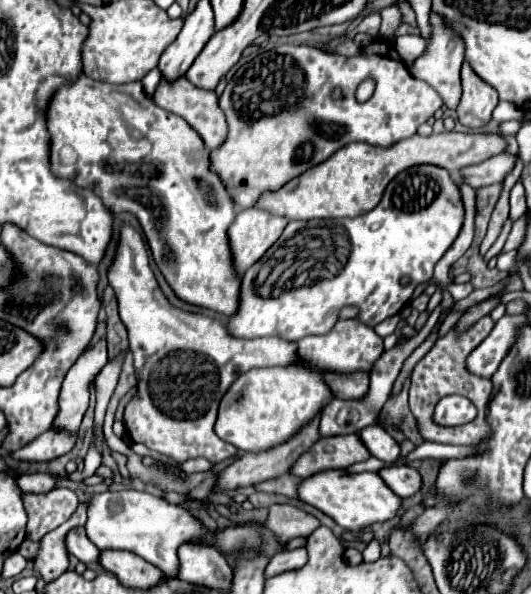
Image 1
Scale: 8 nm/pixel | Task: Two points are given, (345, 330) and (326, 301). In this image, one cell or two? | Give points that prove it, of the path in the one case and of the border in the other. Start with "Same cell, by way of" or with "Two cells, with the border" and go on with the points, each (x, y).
Two cells, with the border (297, 343), (301, 339), (309, 337), (310, 335), (321, 335), (329, 333), (329, 330), (332, 330), (333, 326), (335, 326), (335, 324), (338, 321)

